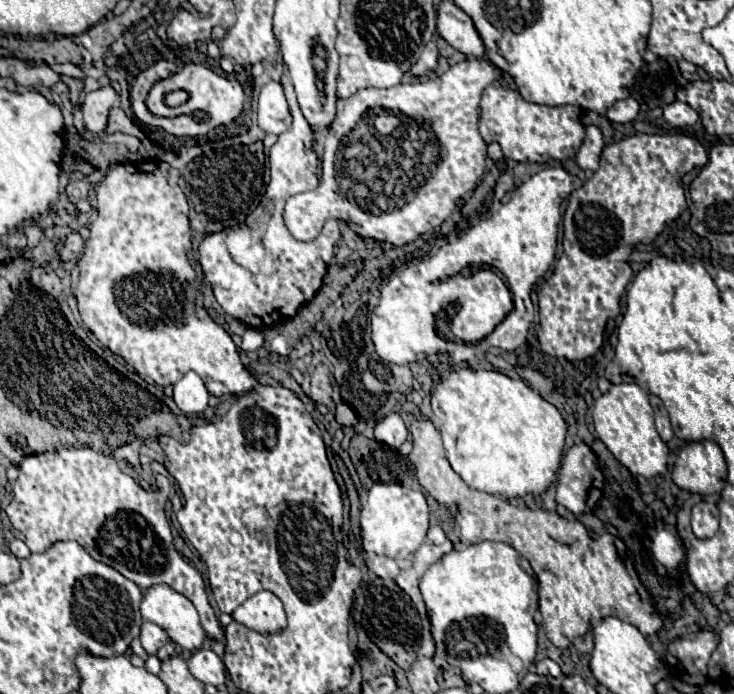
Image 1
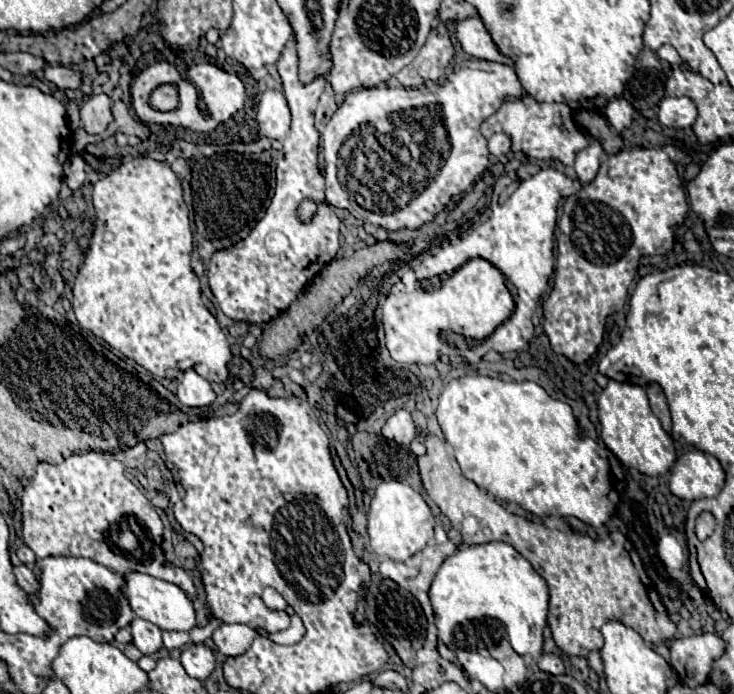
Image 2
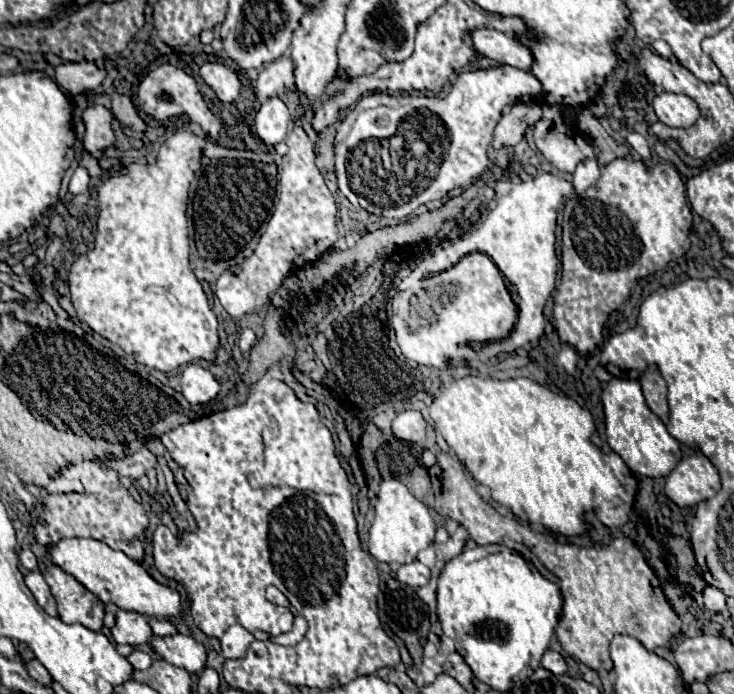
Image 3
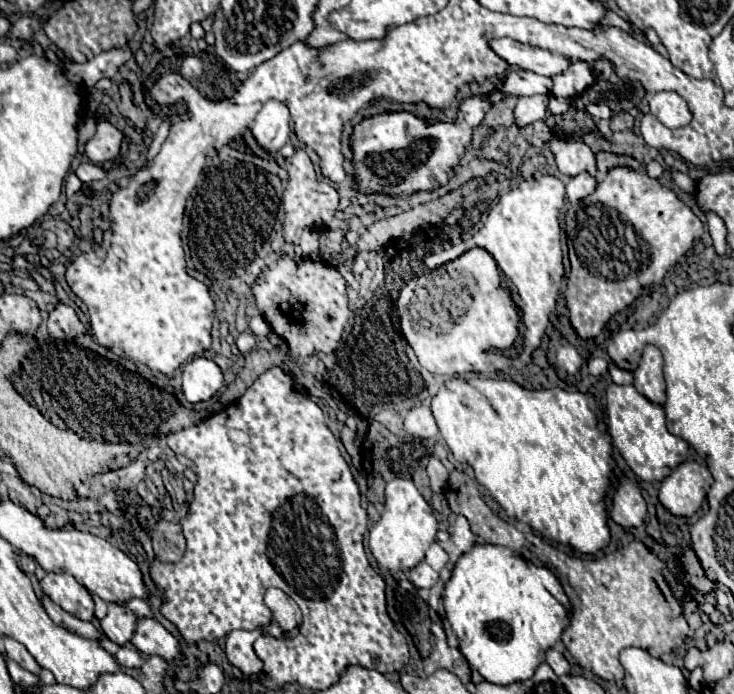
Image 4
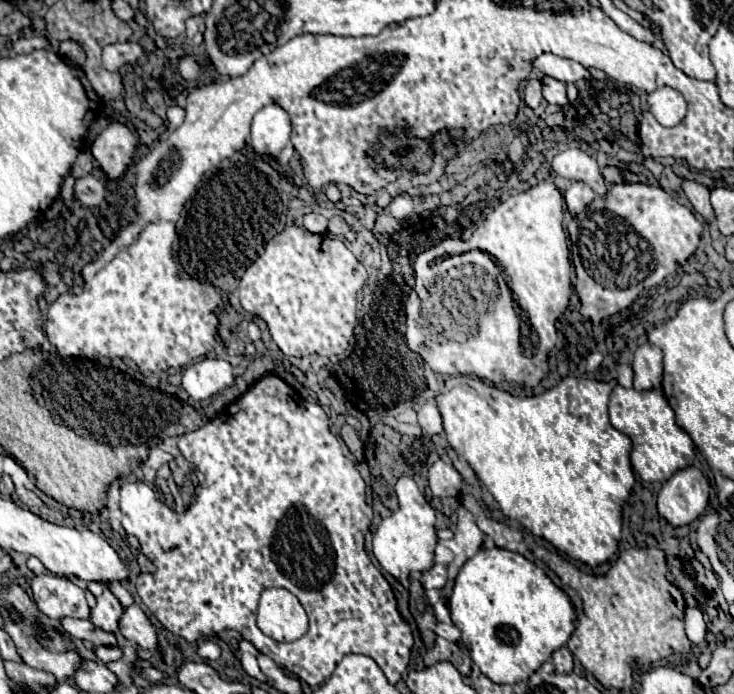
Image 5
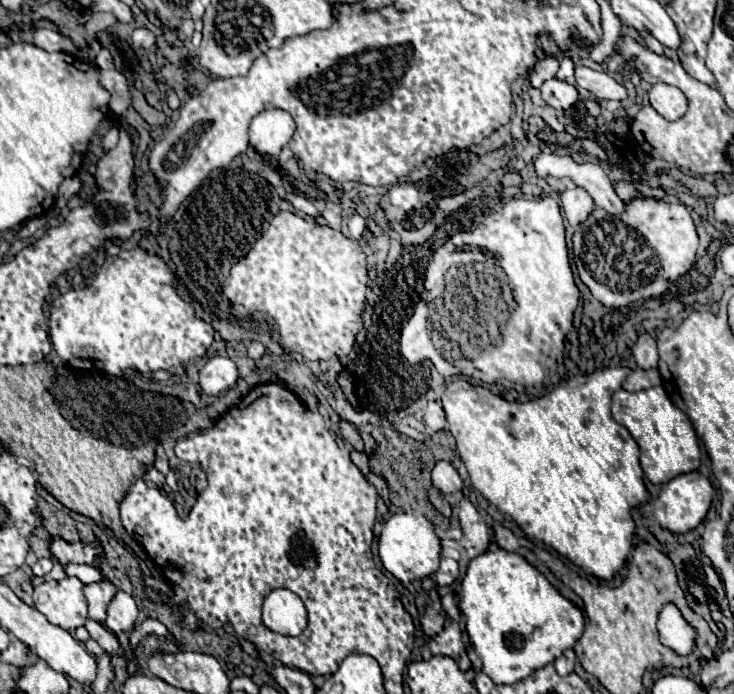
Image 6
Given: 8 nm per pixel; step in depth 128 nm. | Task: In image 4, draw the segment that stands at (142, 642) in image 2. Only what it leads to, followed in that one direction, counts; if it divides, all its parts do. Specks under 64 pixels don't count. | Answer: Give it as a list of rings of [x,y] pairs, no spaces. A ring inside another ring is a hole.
[[[108,604],[108,614],[100,620],[100,628],[112,642],[124,646],[136,630],[136,616],[124,604]]]

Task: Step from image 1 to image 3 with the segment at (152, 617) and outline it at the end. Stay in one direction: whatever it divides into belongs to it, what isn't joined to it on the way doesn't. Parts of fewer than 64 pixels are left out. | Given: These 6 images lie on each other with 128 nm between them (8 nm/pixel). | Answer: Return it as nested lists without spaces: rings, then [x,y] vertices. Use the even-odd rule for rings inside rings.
[[[92,538],[58,540],[56,544],[48,544],[48,548],[44,548],[44,554],[50,564],[56,564],[64,572],[72,574],[76,580],[80,580],[80,584],[84,584],[92,594],[96,594],[104,604],[112,602],[122,610],[132,610],[138,614],[156,616],[156,618],[170,620],[170,622],[182,616],[180,596],[176,590],[158,584],[138,562],[134,562],[120,550],[108,548],[108,544],[100,540],[92,540]]]

